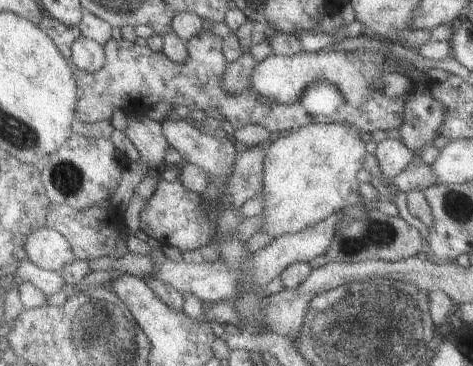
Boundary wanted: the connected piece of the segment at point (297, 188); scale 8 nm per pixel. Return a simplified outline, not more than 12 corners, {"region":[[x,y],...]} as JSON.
{"region":[[348,123],[267,144],[260,230],[310,229],[361,197]]}

